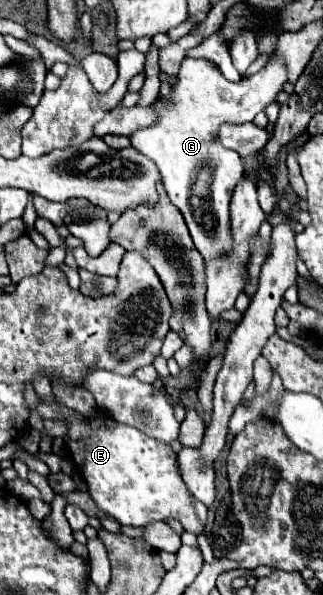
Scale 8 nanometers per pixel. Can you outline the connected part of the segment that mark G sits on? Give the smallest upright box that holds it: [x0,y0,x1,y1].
[131,57,287,261]

